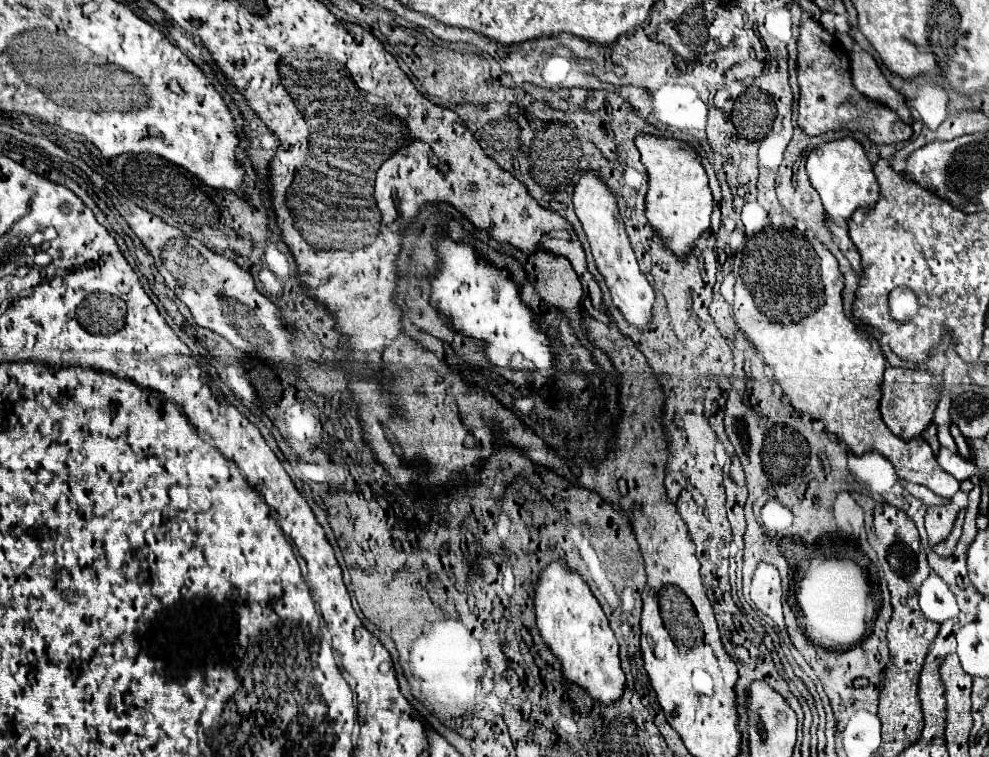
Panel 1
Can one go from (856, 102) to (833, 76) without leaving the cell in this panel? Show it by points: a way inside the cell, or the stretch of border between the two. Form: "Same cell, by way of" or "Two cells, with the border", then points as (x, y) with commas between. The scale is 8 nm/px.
Same cell, by way of (847, 88)

